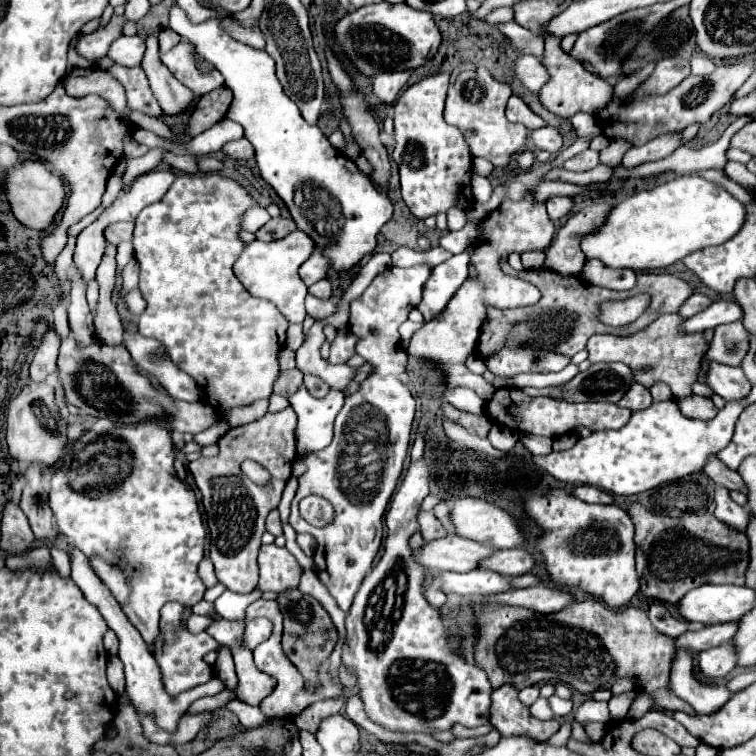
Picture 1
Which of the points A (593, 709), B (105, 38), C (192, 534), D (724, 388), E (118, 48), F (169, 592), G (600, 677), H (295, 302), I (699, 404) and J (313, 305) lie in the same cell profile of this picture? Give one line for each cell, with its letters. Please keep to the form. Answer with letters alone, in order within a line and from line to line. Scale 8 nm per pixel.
A
B
C F
D
E
G
H
I
J

